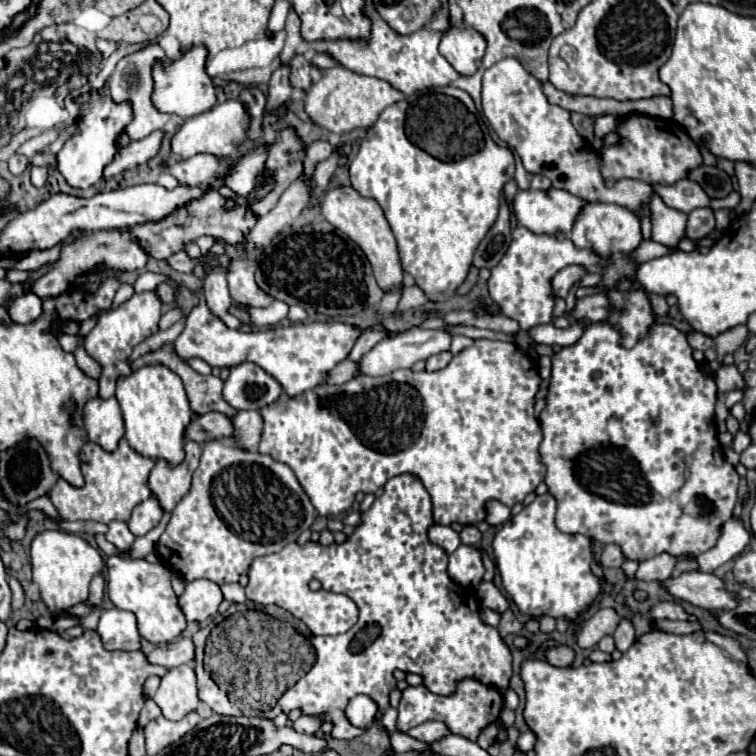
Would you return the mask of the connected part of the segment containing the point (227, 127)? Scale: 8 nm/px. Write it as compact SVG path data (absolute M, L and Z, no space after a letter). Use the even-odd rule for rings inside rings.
M227 100L223 104L213 106L211 110L203 112L203 114L199 114L199 116L191 116L173 134L173 138L171 138L171 160L163 162L161 166L167 166L171 162L189 160L197 154L211 154L217 160L227 160L229 154L243 142L247 126L249 126L247 110L239 100Z

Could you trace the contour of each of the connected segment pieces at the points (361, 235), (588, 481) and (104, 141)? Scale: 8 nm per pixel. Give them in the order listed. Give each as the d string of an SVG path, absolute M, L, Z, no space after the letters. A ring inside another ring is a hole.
M351 186L331 188L325 194L321 214L325 220L329 220L333 226L337 226L337 230L345 232L365 252L367 260L371 262L373 276L383 292L393 292L393 290L403 288L403 266L401 266L401 258L399 258L397 240L391 232L391 226L383 214L381 206L377 204L377 200L363 198Z
M607 322L589 324L581 336L581 340L575 346L563 348L553 356L553 372L551 372L551 384L547 394L547 408L541 412L539 422L543 430L543 442L539 446L541 462L547 468L545 484L549 492L557 500L557 528L565 534L583 534L599 544L617 544L627 560L643 562L653 556L659 556L661 552L667 552L675 556L677 560L693 560L697 554L709 550L715 546L717 538L721 536L723 524L733 516L737 494L739 494L739 474L735 468L723 458L723 450L717 438L717 428L713 420L713 408L717 400L717 386L711 376L707 376L699 364L693 360L693 348L689 346L685 334L677 330L671 324L655 324L647 338L637 342L633 348L619 346L619 332L615 332ZM671 492L677 492L675 500L671 502Z
M91 92L91 94L79 96L79 102L83 104L81 118L85 120L85 124L57 152L57 170L63 174L63 178L67 180L69 186L89 188L101 178L103 168L113 160L113 154L117 152L115 138L131 122L131 106L129 104L115 104L111 98L101 100L101 92Z

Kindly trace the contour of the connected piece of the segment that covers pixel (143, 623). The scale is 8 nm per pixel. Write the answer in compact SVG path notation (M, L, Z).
M109 556L109 560L107 560L107 594L119 610L129 610L137 616L139 634L143 640L147 640L151 644L173 642L185 630L185 616L179 610L177 596L171 588L171 572L163 564L149 564L145 560L127 560L127 558L119 558L119 556Z

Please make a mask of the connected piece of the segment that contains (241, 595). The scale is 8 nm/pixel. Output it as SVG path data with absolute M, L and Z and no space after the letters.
M229 582L229 584L221 584L221 592L225 596L225 600L229 602L245 602L245 588L239 582Z

